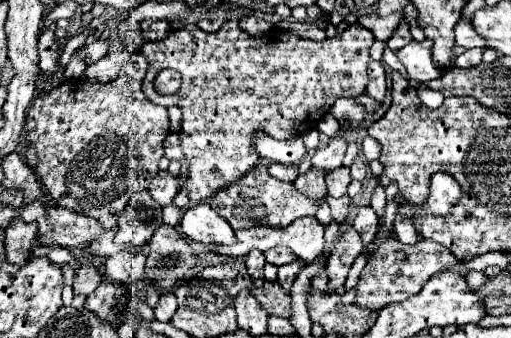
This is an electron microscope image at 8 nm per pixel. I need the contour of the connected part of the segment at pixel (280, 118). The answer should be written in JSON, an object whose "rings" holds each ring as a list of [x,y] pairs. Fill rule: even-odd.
{"rings":[[[233,19],[215,33],[207,33],[193,25],[189,29],[175,31],[161,41],[147,41],[141,49],[141,53],[149,61],[149,69],[143,79],[145,95],[155,105],[179,105],[183,109],[183,127],[179,137],[189,171],[179,191],[185,193],[191,203],[213,197],[227,183],[237,181],[259,163],[259,155],[253,147],[255,133],[263,131],[273,139],[289,139],[293,135],[301,135],[315,127],[315,121],[331,109],[335,99],[361,95],[367,87],[369,47],[373,45],[373,41],[373,33],[359,23],[351,23],[347,31],[341,31],[341,35],[333,39],[309,41],[283,33],[277,33],[275,37],[270,34],[251,37],[241,31],[239,23]],[[163,69],[175,69],[183,77],[183,83],[175,95],[157,95],[153,87],[153,79]]]}

